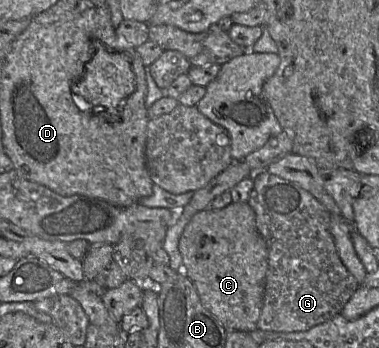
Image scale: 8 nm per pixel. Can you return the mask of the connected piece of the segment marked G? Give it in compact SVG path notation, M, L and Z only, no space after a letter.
M266 170L255 171L253 189L247 204L254 210L256 227L268 247L264 300L258 329L273 332L299 332L322 324L338 314L360 287L343 264L330 232L330 213L311 193Z

